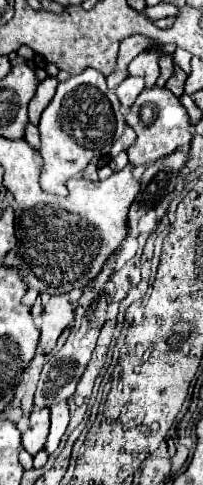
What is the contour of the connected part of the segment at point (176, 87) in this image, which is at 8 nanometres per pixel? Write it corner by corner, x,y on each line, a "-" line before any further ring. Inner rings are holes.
175,65
175,71
173,71
173,75
167,79
165,87
167,87
171,93
175,93
177,97
181,97
181,95
183,95
183,85
185,85
185,79
187,79
187,75
183,73
183,69
179,69
179,67

